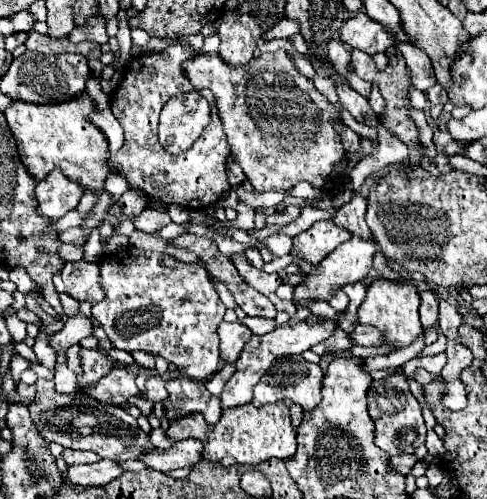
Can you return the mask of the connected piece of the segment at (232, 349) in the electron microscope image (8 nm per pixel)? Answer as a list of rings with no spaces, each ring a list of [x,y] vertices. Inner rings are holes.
[[[221,322],[217,334],[221,338],[221,358],[227,364],[235,364],[245,342],[249,342],[253,336],[251,330],[241,322]]]

